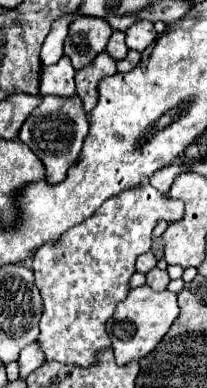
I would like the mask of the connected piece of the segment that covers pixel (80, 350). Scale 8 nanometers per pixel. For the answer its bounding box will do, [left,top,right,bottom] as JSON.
[31,184,183,368]

